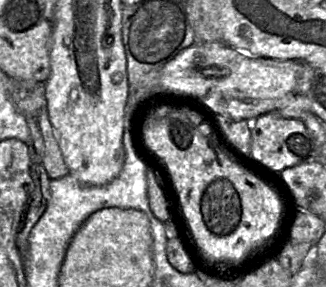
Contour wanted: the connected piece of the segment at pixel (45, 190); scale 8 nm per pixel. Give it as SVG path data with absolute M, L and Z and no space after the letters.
M31 164L31 193L25 205L22 220L16 236L17 248L23 261L29 249L29 235L42 217L51 198L50 181L43 164Z

